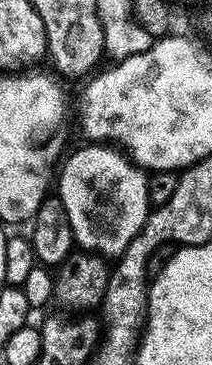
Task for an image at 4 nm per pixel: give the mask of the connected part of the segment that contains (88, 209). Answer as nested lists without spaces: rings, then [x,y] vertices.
[[[86,143],[83,149],[72,153],[61,162],[60,172],[56,177],[56,195],[64,203],[64,211],[68,211],[68,223],[74,236],[74,244],[87,253],[98,253],[107,259],[117,259],[122,256],[128,243],[136,239],[152,208],[148,199],[147,174],[139,169],[123,150],[110,143]]]

